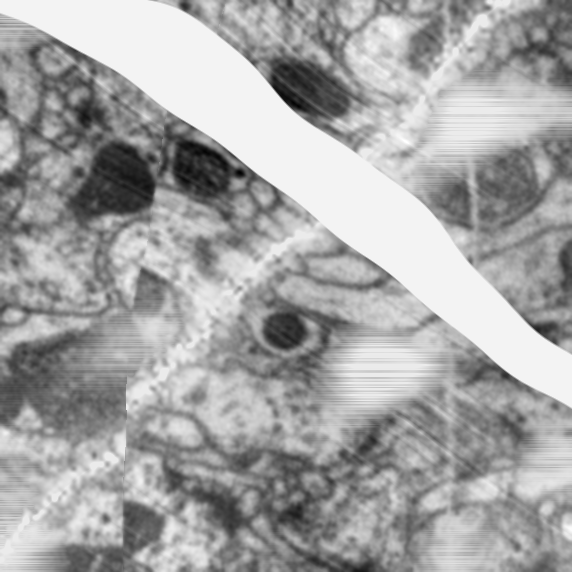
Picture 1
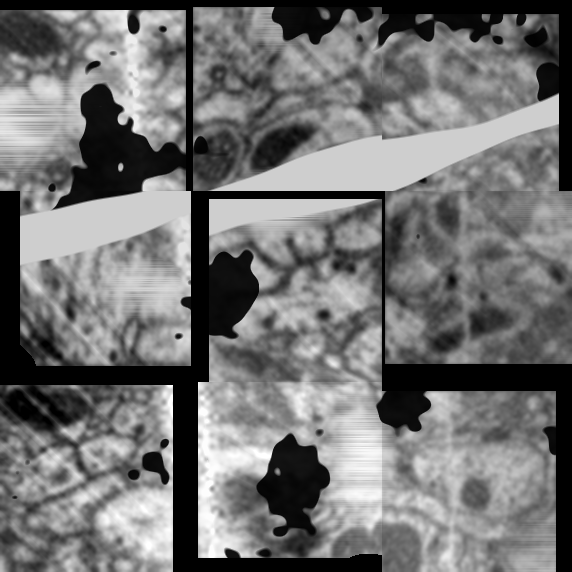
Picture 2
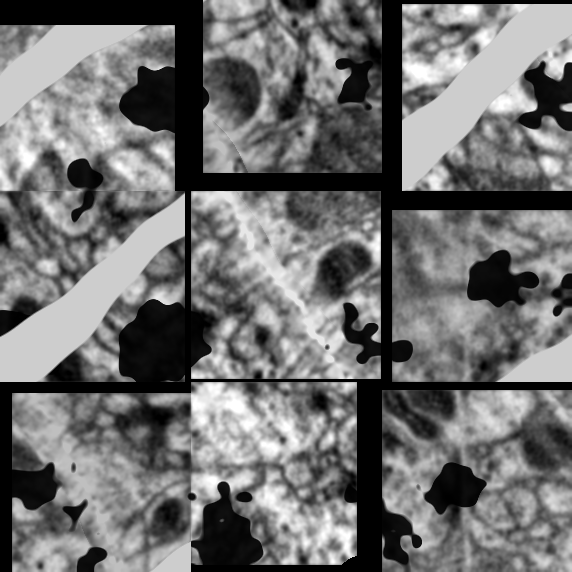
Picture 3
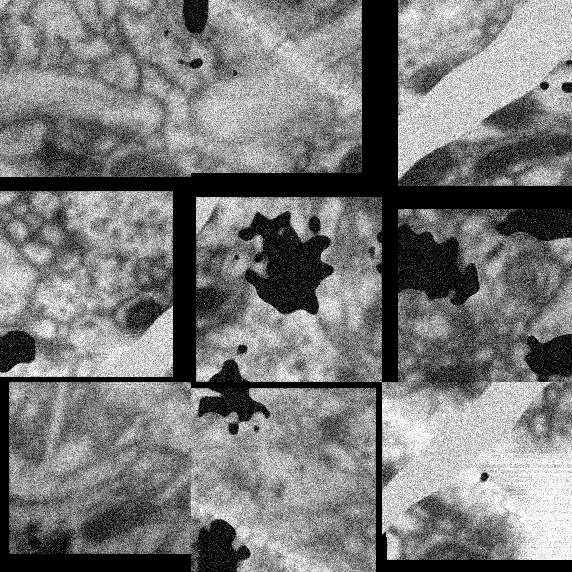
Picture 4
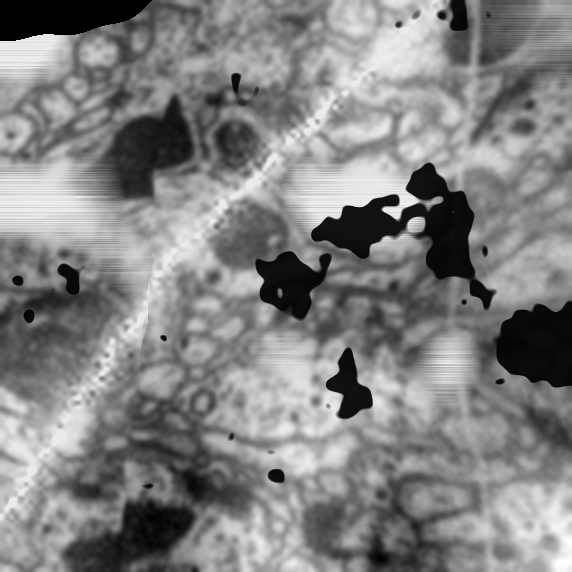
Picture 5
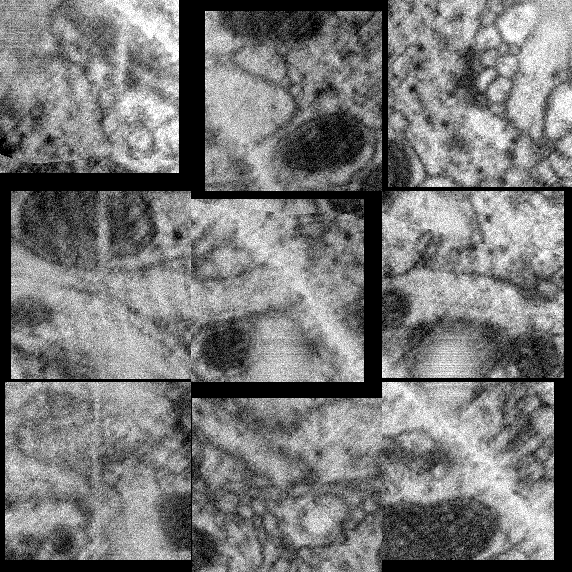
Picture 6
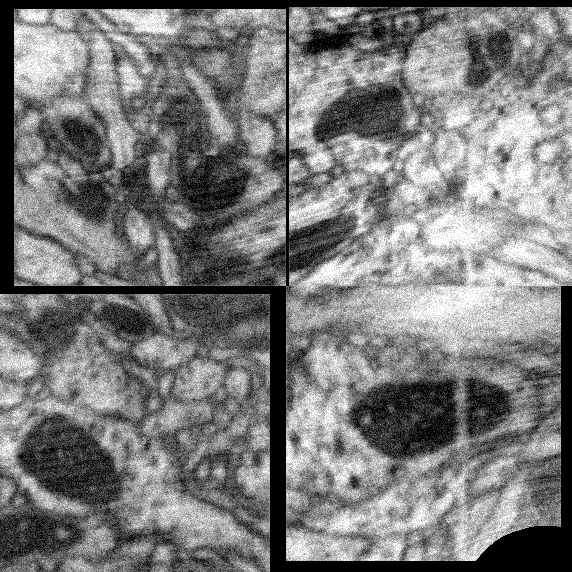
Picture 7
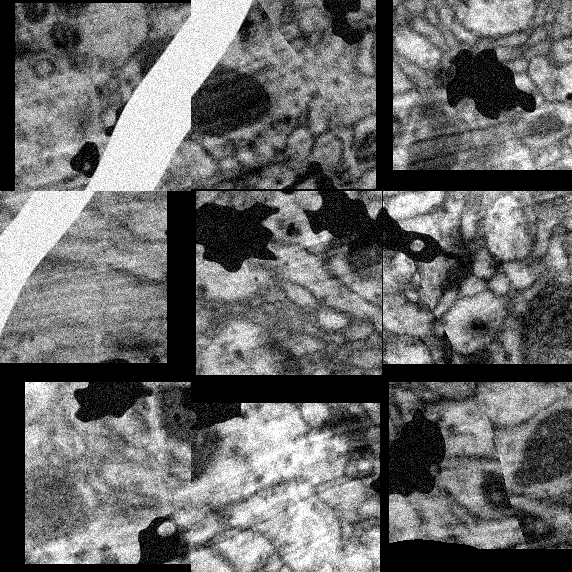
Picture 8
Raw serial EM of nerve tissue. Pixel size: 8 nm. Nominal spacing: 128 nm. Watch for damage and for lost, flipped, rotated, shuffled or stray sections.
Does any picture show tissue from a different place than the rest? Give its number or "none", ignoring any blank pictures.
none

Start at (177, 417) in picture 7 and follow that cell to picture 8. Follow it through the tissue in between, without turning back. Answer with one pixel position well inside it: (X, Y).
(452, 388)

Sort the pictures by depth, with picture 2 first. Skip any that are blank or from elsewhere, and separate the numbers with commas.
2, 4, 6, 1, 5, 3, 8, 7

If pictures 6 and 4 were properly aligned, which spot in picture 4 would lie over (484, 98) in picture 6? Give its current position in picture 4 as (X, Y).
(42, 259)

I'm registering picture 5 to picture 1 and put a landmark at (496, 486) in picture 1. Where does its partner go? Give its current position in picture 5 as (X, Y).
(541, 490)

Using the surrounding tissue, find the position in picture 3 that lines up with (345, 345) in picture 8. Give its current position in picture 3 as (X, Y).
(532, 175)

